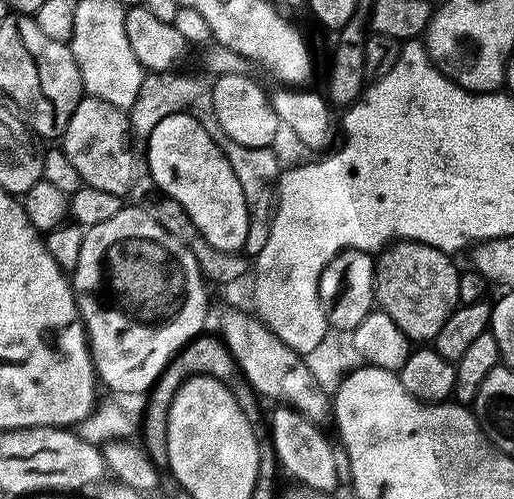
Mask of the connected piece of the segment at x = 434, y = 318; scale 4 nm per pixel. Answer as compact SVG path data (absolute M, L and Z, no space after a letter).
M398 241L390 244L375 261L375 301L391 319L395 319L395 327L407 334L410 342L429 343L443 331L443 323L459 307L459 269L453 266L454 258L448 253L439 251L430 245L418 241Z

